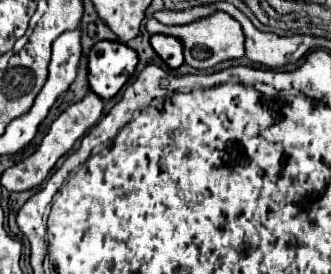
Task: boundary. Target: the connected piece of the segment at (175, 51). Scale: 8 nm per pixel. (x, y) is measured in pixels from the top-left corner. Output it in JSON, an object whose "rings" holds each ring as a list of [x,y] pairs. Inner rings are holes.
{"rings":[[[152,35],[150,45],[170,69],[178,69],[184,63],[182,43],[178,43],[178,39],[168,35]]]}

